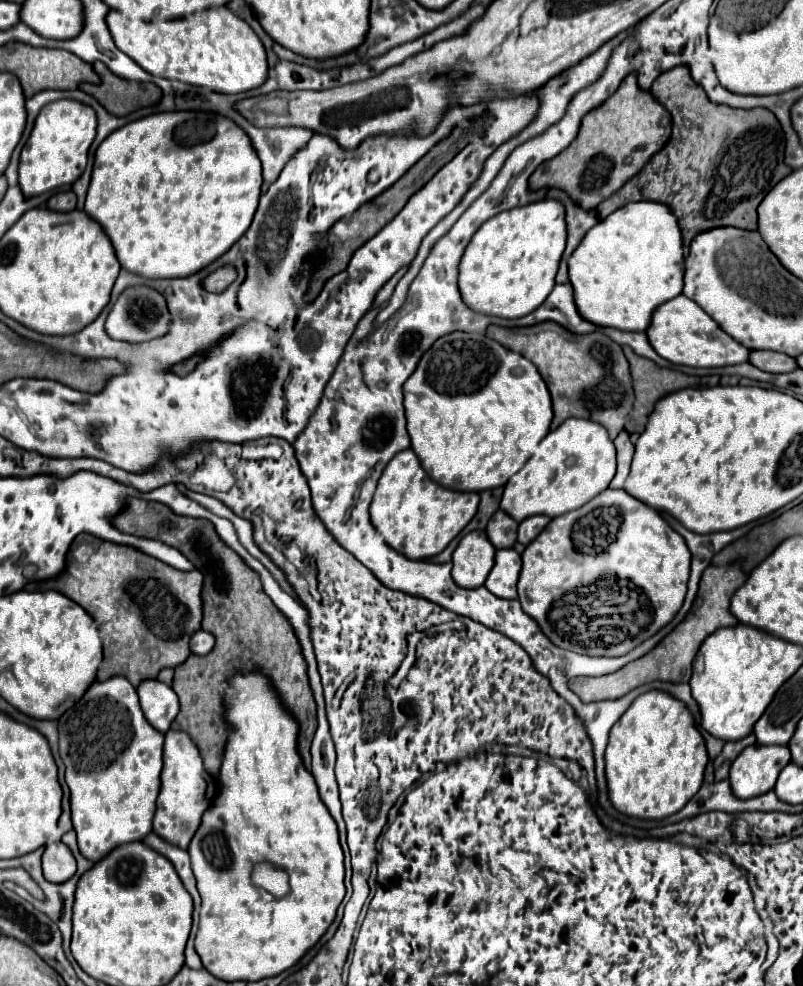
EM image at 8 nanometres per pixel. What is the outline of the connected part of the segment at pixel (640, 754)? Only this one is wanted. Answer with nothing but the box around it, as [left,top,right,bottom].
[604,691,708,821]

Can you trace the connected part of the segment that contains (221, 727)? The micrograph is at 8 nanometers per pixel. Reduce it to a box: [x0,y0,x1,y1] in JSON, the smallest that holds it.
[112,497,316,777]

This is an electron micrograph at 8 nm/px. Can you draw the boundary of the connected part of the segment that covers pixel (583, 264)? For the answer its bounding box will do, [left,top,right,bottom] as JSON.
[568,203,684,331]

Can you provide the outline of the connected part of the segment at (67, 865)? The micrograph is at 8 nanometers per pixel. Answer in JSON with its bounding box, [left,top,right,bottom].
[42,841,76,883]

